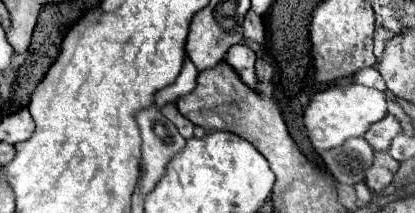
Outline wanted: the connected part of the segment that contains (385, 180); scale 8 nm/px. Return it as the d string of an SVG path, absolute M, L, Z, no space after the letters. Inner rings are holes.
M375 152L375 160L371 168L365 172L365 184L369 186L369 190L379 192L391 182L397 168L399 168L399 162L391 158L389 152Z

